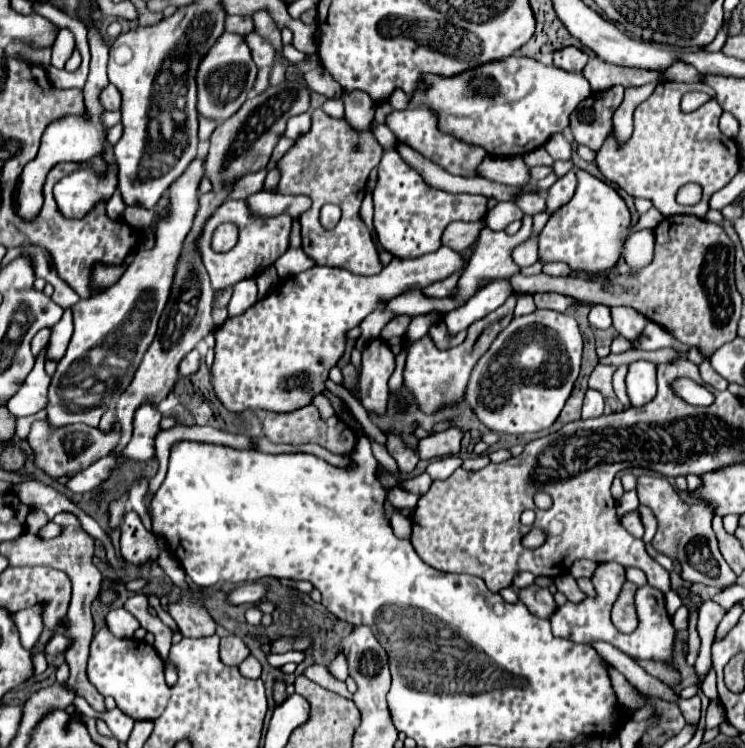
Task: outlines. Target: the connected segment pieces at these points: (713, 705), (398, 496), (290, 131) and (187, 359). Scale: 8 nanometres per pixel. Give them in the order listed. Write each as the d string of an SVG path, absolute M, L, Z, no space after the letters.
M718 700L710 702L708 712L706 712L706 728L716 728L720 722L724 722L724 710Z
M394 488L390 490L388 498L390 498L392 506L396 506L396 508L412 508L412 506L416 506L416 502L418 502L418 496L406 494L406 492L394 492Z
M308 112L290 118L290 122L286 126L286 136L292 138L292 140L298 140L300 136L304 136L310 130L310 122L312 122L312 118L310 118Z
M192 350L180 362L180 374L182 376L192 376L194 372L198 372L198 366L200 366L200 354L198 354L198 350Z

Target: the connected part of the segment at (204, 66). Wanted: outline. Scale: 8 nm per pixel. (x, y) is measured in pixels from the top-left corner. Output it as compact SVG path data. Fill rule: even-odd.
M224 32L222 38L216 42L214 50L206 54L206 58L200 62L198 70L198 114L214 120L226 120L234 112L240 110L244 100L248 98L250 90L254 88L258 68L252 60L252 52L240 34Z

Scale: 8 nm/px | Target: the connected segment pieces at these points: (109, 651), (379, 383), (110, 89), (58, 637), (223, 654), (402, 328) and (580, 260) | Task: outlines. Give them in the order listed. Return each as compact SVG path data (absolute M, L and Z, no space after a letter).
M106 626L92 638L86 674L90 684L102 696L112 696L116 706L132 720L156 720L170 700L170 688L164 680L164 662L158 652L144 640L116 638Z
M372 340L362 354L360 398L368 412L382 414L388 402L388 380L394 372L394 354L382 340Z
M108 84L106 90L102 90L100 100L102 100L106 110L120 110L120 106L122 106L122 96L120 96L118 88L112 86L112 84Z
M54 634L50 646L46 646L46 652L50 654L58 654L58 652L66 652L70 646L70 638L66 638L64 634Z
M226 636L220 642L220 658L226 666L238 666L248 656L246 644L238 636Z
M399 316L388 322L381 331L380 338L388 341L393 337L402 337L410 324L410 316Z
M578 172L574 198L556 210L540 234L540 262L566 262L574 272L600 272L616 266L630 230L630 212L618 192L606 182Z

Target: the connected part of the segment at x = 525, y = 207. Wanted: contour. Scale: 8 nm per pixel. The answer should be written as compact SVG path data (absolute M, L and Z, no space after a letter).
M522 194L522 198L518 198L516 204L520 206L520 210L524 214L530 214L530 216L540 214L540 212L546 210L546 200L540 194Z

